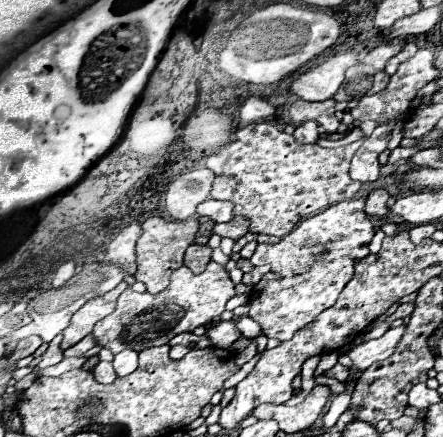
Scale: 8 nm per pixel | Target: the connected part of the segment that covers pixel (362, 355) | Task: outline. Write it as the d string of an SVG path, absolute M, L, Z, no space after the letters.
M397 326L397 328L389 328L381 338L375 340L367 340L363 344L357 344L351 352L349 358L353 360L353 366L349 368L349 382L355 382L357 376L367 370L371 364L389 358L397 346L397 342L403 336L405 326Z

